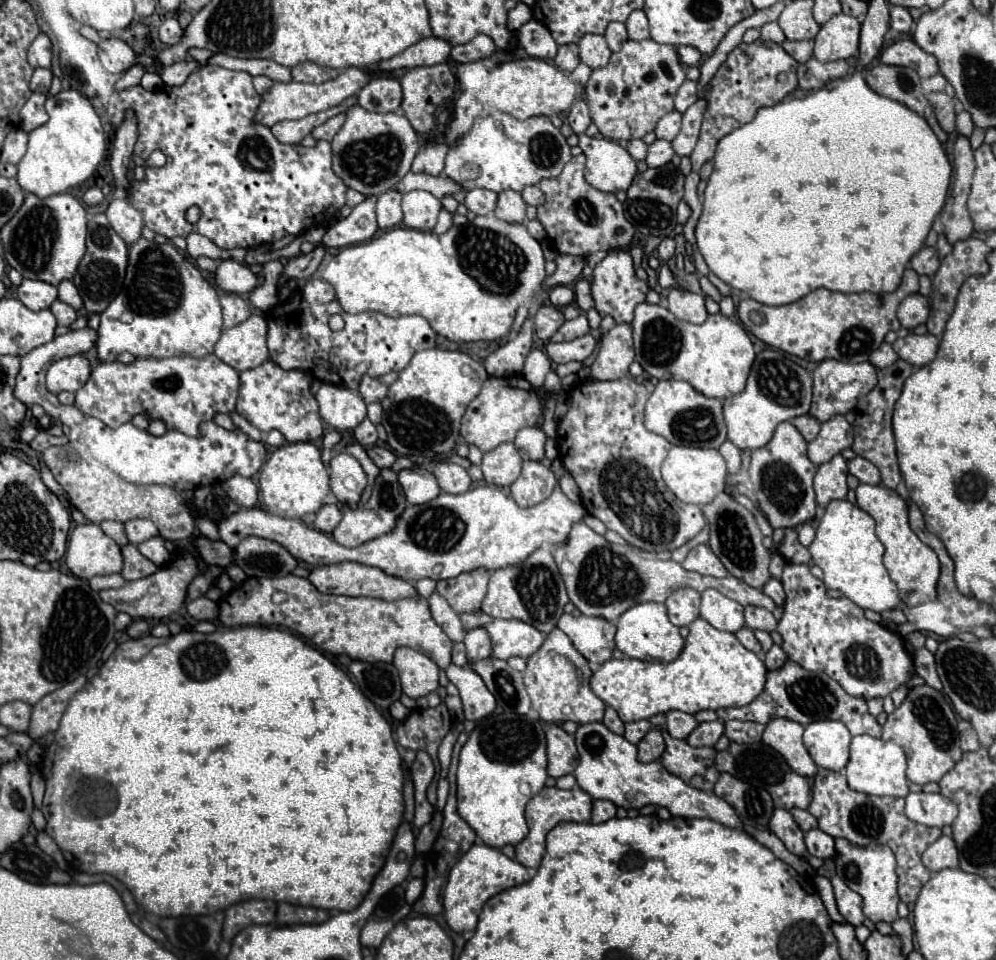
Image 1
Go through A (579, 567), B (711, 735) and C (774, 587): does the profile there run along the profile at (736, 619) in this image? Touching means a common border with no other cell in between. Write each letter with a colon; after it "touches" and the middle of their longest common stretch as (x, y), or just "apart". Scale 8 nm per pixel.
A: touches (724, 595)
B: apart
C: apart

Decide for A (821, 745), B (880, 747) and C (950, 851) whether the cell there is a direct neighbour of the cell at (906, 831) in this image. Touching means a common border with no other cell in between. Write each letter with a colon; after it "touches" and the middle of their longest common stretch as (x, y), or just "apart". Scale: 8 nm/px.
A: touches (830, 769)
B: touches (867, 793)
C: touches (924, 851)

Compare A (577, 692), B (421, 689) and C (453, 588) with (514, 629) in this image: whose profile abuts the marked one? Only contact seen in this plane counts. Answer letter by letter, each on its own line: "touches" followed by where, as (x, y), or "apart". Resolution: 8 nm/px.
A: touches (538, 648)
B: apart
C: touches (469, 612)

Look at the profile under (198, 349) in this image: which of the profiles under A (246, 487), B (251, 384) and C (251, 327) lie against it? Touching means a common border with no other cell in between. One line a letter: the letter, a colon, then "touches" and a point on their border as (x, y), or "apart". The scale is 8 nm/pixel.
A: apart
B: apart
C: touches (218, 340)

